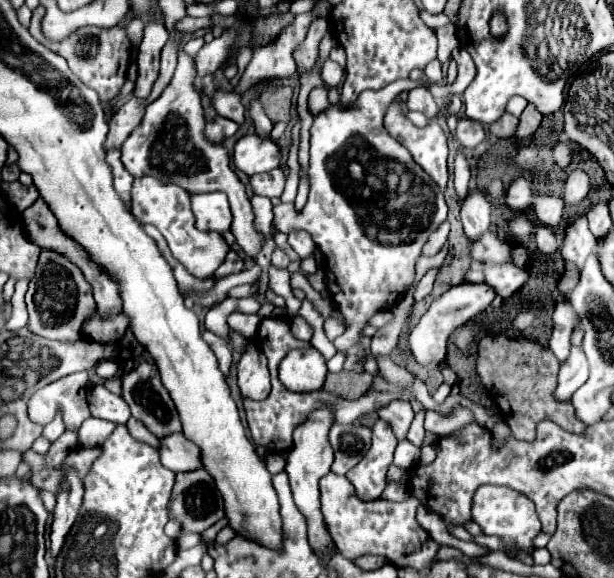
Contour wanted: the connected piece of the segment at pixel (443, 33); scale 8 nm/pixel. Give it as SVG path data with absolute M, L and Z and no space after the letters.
M444 25L444 27L438 27L434 33L436 33L436 39L438 39L438 61L446 63L450 59L452 49L456 49L460 45L460 41L456 37L456 27Z

